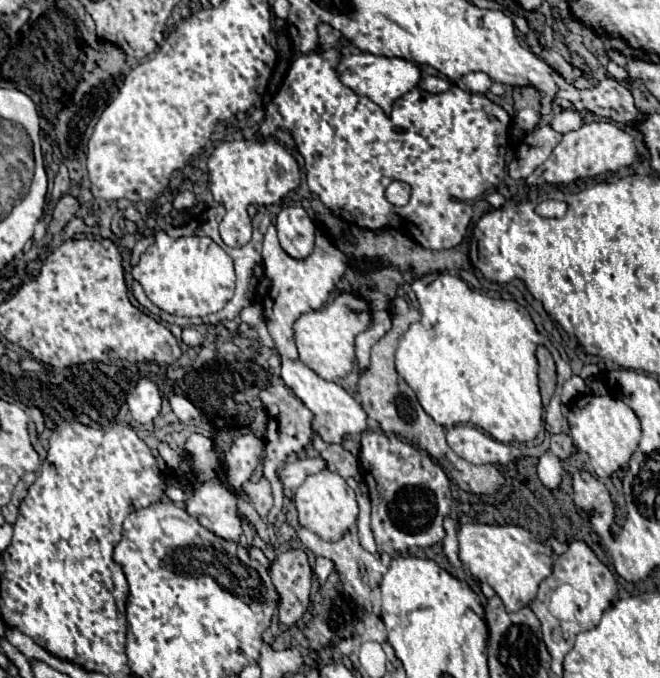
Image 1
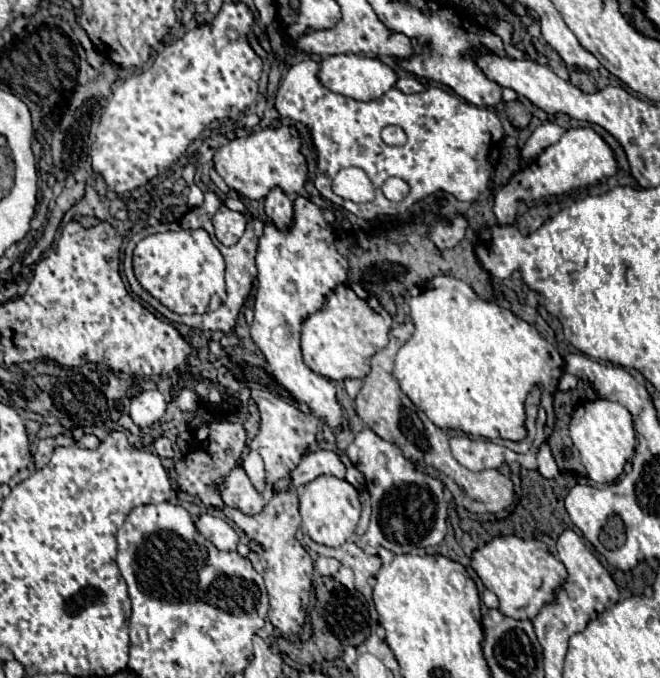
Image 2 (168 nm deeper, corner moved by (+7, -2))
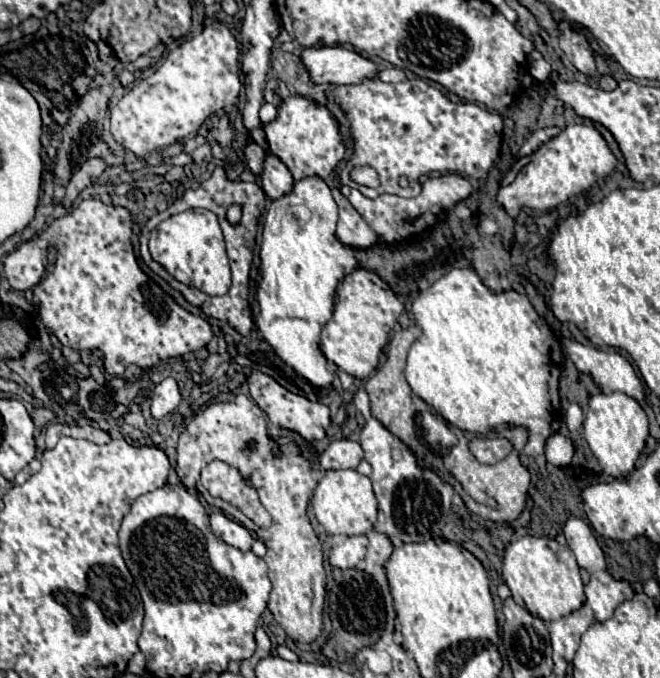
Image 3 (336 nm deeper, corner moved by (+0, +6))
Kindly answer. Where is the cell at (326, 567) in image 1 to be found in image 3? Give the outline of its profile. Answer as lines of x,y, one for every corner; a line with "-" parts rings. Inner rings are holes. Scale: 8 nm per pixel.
352,536
346,538
340,546
334,546
330,552
330,564
336,568
354,568
366,554
368,538
366,536

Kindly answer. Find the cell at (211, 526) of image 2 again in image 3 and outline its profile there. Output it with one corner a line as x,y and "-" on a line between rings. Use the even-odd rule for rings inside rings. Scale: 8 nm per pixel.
212,512
210,514
210,526
212,526
212,532
220,540
224,540
226,544
230,544
230,546
234,546
234,548
238,548
242,552
252,548
254,540
252,540
250,532
242,524
226,518
222,512

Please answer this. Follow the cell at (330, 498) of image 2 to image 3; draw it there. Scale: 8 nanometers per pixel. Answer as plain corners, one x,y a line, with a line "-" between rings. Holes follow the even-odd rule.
328,470
316,486
316,492
312,496
312,510
328,534
360,536
374,528
378,502
374,498
372,482
368,476
362,476
356,470

